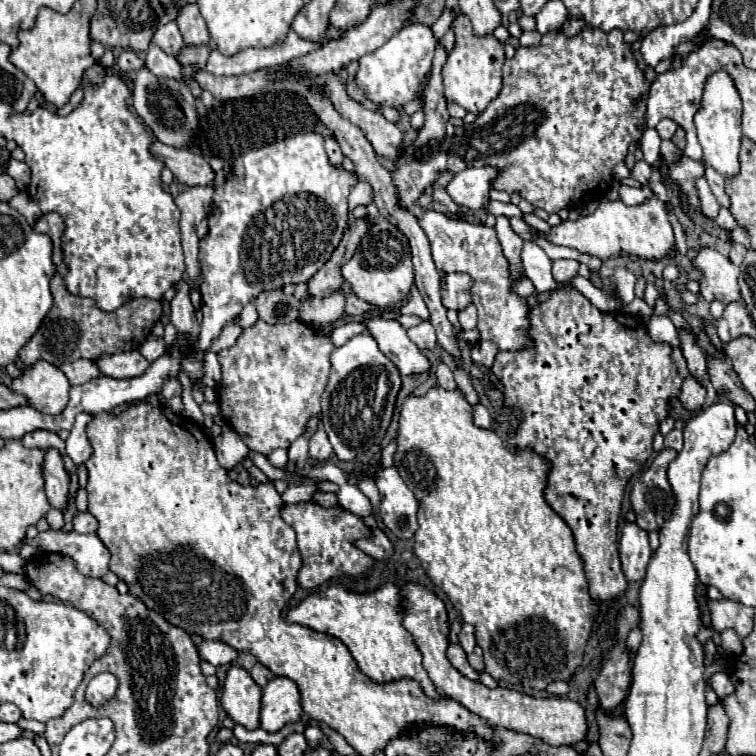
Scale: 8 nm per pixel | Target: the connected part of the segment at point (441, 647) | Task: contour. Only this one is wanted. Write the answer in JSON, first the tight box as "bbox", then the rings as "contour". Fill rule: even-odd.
{"bbox":[400,582,586,746],"contour":[[[404,582],[400,584],[400,608],[404,612],[402,624],[412,634],[412,640],[416,648],[422,654],[422,664],[434,682],[436,690],[444,696],[450,696],[458,700],[462,706],[466,706],[472,714],[488,720],[488,724],[498,728],[508,728],[514,732],[524,732],[530,736],[536,736],[544,740],[550,746],[572,746],[580,740],[584,740],[586,734],[586,716],[584,708],[578,702],[572,702],[568,698],[532,698],[528,694],[520,694],[510,688],[486,688],[480,682],[472,682],[466,676],[462,676],[446,658],[448,648],[448,624],[446,624],[446,608],[444,602],[426,586],[418,582]]]}

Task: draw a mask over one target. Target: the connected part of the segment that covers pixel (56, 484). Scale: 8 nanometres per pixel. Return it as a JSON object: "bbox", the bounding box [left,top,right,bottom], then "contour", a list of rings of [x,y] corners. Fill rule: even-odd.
{"bbox":[42,448,70,512],"contour":[[[56,448],[44,450],[42,476],[44,476],[44,484],[46,484],[48,502],[50,502],[54,508],[58,508],[58,510],[64,512],[64,510],[66,510],[70,476],[66,474],[64,462],[62,462],[62,454],[60,454]]]}

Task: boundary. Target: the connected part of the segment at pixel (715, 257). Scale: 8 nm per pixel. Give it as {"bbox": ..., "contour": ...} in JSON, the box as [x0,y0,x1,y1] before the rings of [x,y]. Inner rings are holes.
{"bbox":[692,248,742,304],"contour":[[[700,248],[700,256],[696,256],[692,264],[704,274],[700,280],[700,294],[706,302],[718,300],[730,304],[742,300],[738,286],[740,268],[734,266],[726,256],[712,248]]]}

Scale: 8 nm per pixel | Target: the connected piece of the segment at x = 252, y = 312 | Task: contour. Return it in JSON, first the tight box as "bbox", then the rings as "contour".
{"bbox":[236,304,258,328],"contour":[[[248,304],[248,306],[244,306],[244,310],[240,312],[240,316],[238,316],[236,322],[238,322],[242,328],[248,328],[248,326],[256,324],[256,320],[258,320],[256,306],[254,306],[254,304]]]}

